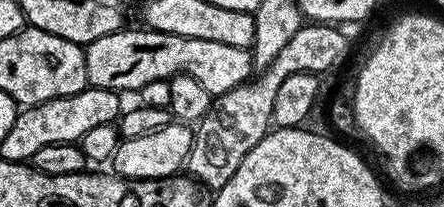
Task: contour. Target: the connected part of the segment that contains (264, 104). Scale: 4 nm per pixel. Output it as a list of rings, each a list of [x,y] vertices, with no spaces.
[[[303,22],[302,27],[296,29],[296,34],[288,40],[288,45],[280,49],[276,61],[272,61],[272,65],[259,74],[262,75],[259,79],[251,78],[236,89],[228,89],[228,93],[213,96],[208,113],[204,113],[204,117],[193,128],[194,140],[186,158],[185,170],[208,189],[224,186],[232,173],[240,169],[240,161],[244,161],[250,150],[271,130],[270,110],[281,83],[287,77],[292,77],[292,73],[301,71],[325,76],[325,71],[340,66],[349,57],[350,47],[351,39],[344,37],[337,25]]]

